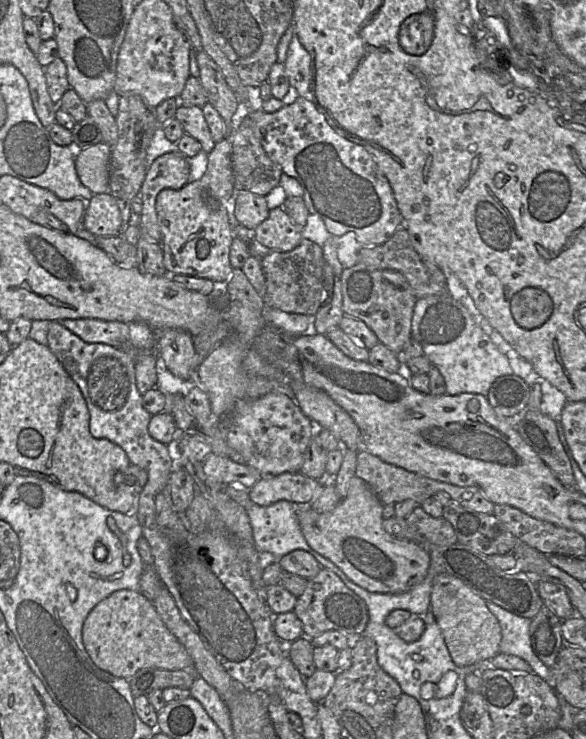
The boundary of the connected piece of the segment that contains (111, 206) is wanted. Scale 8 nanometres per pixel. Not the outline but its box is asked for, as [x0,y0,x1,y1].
[82,192,121,237]

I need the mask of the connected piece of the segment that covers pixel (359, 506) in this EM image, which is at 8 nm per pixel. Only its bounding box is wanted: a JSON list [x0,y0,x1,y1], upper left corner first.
[297,475,430,594]

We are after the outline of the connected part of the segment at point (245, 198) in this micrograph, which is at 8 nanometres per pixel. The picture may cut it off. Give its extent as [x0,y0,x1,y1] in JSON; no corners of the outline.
[233,191,269,231]

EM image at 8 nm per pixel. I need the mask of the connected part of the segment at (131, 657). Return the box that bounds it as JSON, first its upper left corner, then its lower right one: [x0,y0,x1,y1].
[82,590,194,679]

